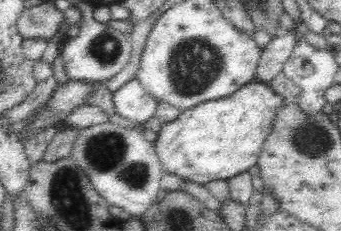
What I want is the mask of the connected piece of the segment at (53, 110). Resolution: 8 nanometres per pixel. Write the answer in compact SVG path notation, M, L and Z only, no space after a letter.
M69 79L65 83L57 83L47 102L34 113L34 117L18 133L18 140L25 145L33 134L63 123L75 108L89 104L89 96L97 90L97 84L103 83L106 86L107 81Z

